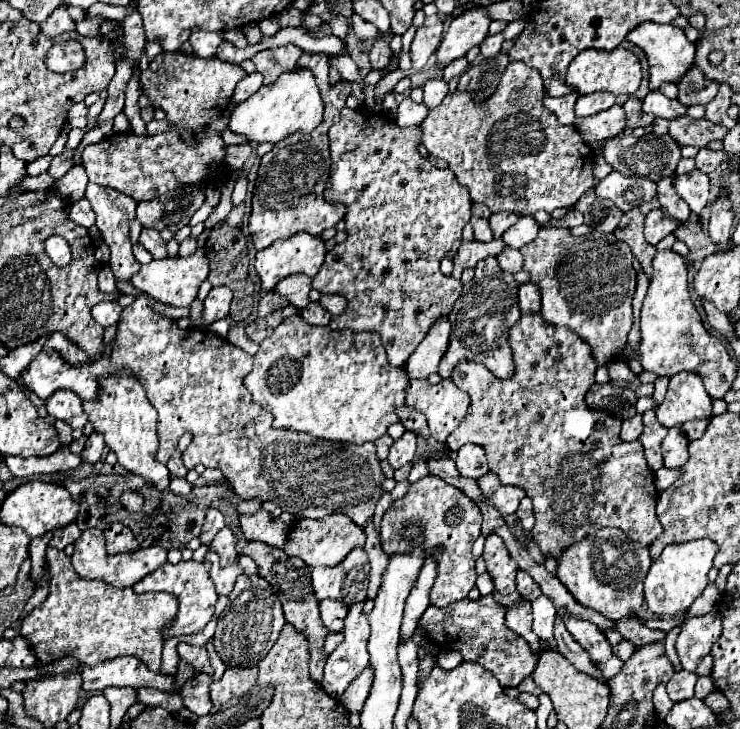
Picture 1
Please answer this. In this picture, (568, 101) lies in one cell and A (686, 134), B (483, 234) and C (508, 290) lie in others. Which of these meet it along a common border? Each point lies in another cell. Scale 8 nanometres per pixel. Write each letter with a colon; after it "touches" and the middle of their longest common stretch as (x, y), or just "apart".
A: apart
B: apart
C: apart

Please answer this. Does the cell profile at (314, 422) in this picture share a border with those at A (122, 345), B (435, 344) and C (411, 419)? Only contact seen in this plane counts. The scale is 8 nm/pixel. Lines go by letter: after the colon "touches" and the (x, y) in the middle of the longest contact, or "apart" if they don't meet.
A: touches (291, 429)
B: touches (406, 372)
C: touches (397, 411)

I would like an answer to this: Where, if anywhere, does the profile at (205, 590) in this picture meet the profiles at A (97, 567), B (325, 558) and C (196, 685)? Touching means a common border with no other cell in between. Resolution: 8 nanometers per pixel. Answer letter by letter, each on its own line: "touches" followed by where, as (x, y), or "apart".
A: touches (150, 573)
B: apart
C: apart

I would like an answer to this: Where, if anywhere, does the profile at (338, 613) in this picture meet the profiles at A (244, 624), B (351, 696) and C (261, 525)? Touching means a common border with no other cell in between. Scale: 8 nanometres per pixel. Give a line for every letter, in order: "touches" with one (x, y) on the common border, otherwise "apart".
A: apart
B: apart
C: apart

